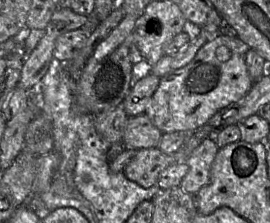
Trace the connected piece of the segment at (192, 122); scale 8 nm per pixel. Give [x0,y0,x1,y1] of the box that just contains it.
[144,30,254,134]

